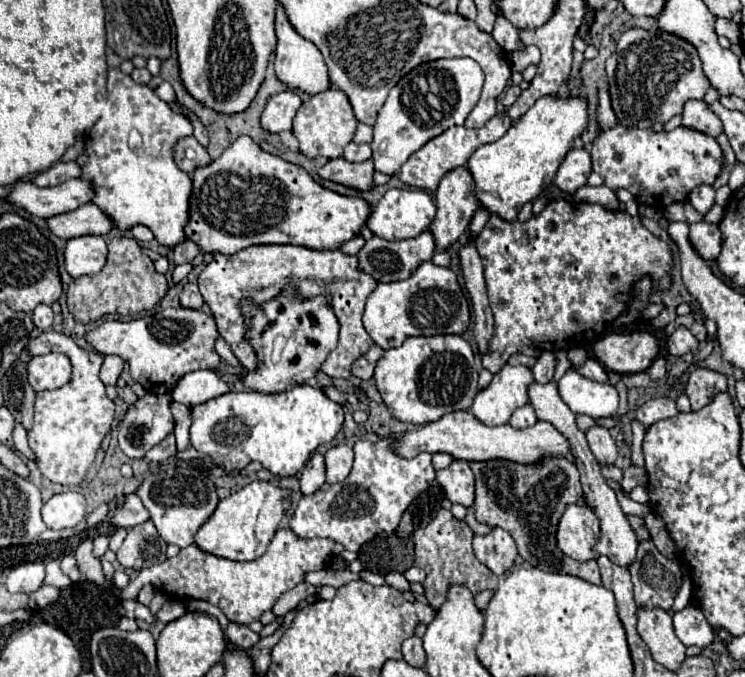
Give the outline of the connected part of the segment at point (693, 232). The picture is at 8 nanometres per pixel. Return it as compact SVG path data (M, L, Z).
M690 224L690 242L704 260L718 260L722 252L722 232L718 224Z

